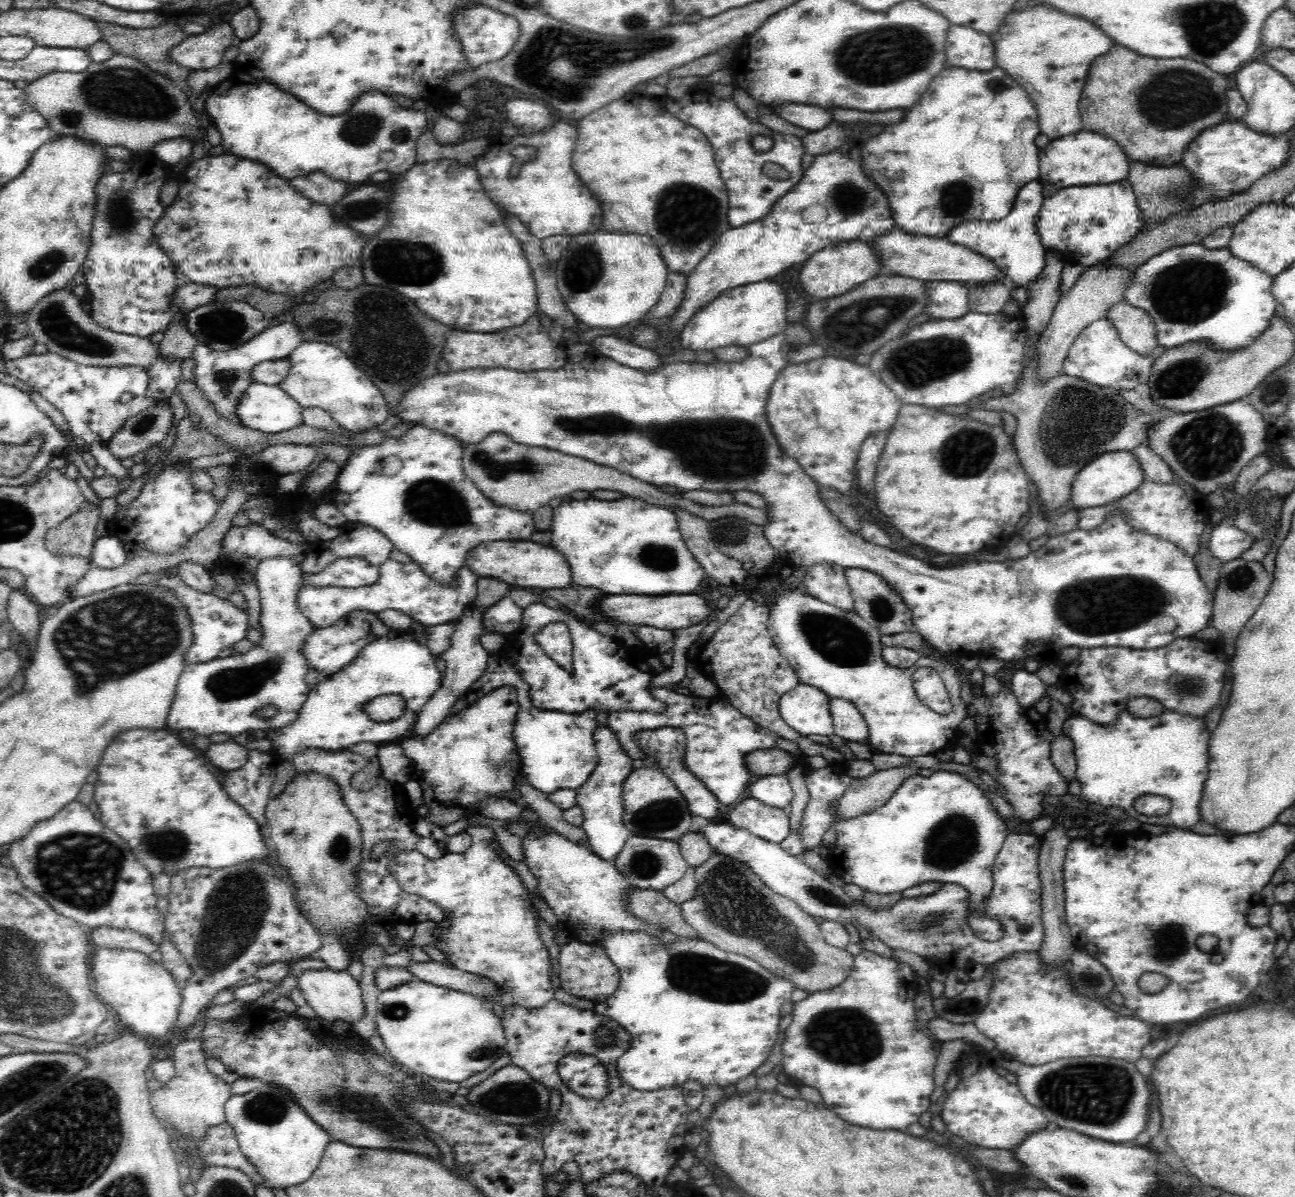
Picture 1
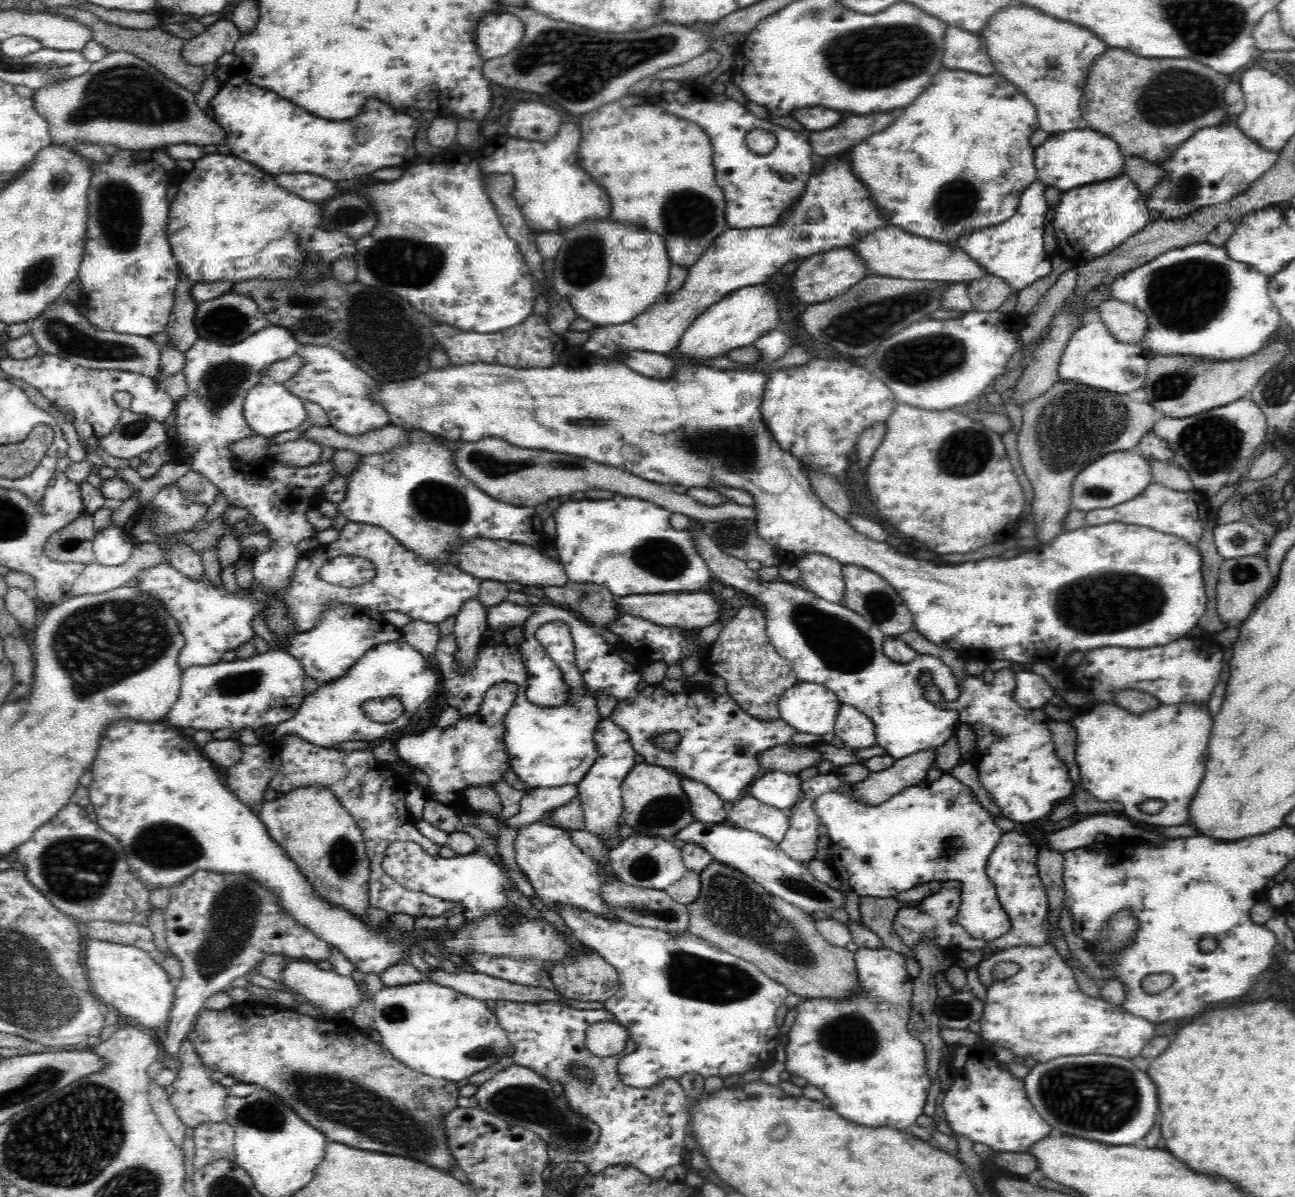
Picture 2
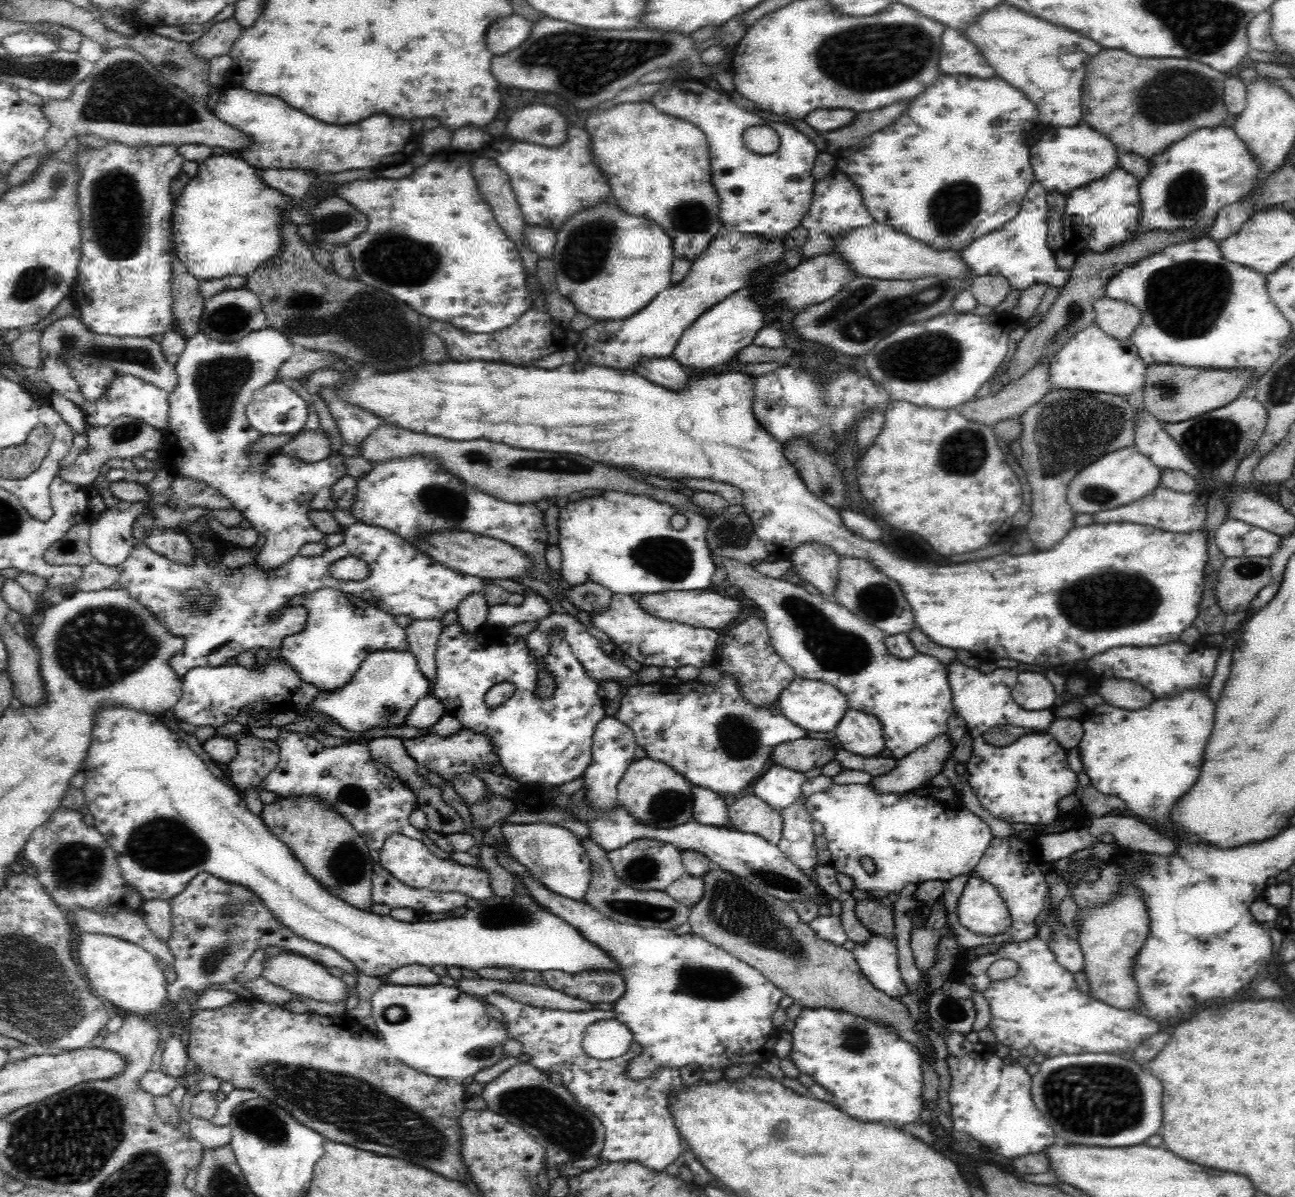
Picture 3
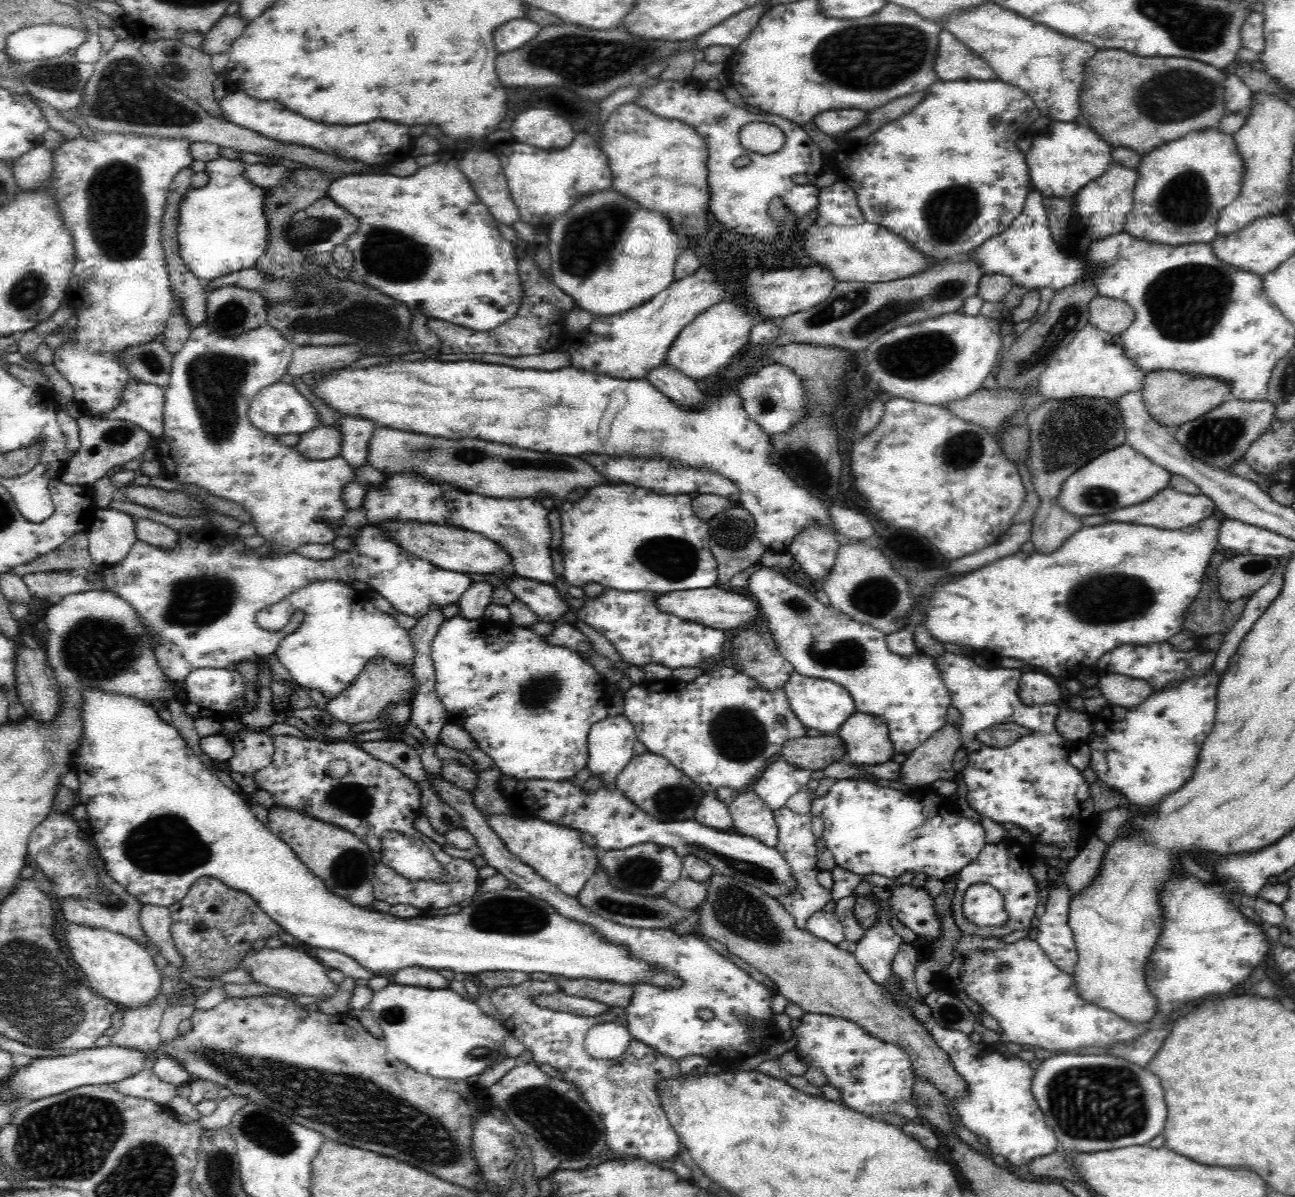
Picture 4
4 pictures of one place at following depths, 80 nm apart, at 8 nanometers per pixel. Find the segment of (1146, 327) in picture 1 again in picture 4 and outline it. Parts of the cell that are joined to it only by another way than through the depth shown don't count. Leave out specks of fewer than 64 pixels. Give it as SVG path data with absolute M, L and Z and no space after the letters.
M1102 294L1096 295L1089 302L1089 319L1099 330L1121 337L1130 328L1135 312L1122 299L1113 299Z

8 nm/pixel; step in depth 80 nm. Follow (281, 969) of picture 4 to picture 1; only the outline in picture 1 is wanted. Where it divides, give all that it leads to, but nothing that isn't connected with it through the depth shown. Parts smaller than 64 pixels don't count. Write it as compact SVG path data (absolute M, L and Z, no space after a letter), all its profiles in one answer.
M330 968L307 970L298 978L299 989L306 1002L316 1012L318 1018L329 1021L331 1024L337 1021L344 1021L350 1025L350 1029L366 1013L364 999L362 999L362 991L358 983L359 981L352 978L346 970L333 971Z

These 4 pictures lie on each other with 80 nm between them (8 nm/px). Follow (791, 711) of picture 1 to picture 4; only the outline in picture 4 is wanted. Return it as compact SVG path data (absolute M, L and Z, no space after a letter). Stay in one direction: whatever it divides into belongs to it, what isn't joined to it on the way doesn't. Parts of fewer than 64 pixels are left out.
M794 672L783 691L788 699L787 707L792 709L792 713L807 729L814 728L825 734L835 734L840 724L855 712L850 693L832 680L808 678Z

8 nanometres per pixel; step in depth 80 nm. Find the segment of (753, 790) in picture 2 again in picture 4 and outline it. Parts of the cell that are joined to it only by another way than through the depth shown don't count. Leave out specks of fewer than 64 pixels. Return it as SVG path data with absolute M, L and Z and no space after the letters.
M786 761L770 764L752 789L774 811L786 807L787 800L811 780L811 771Z

